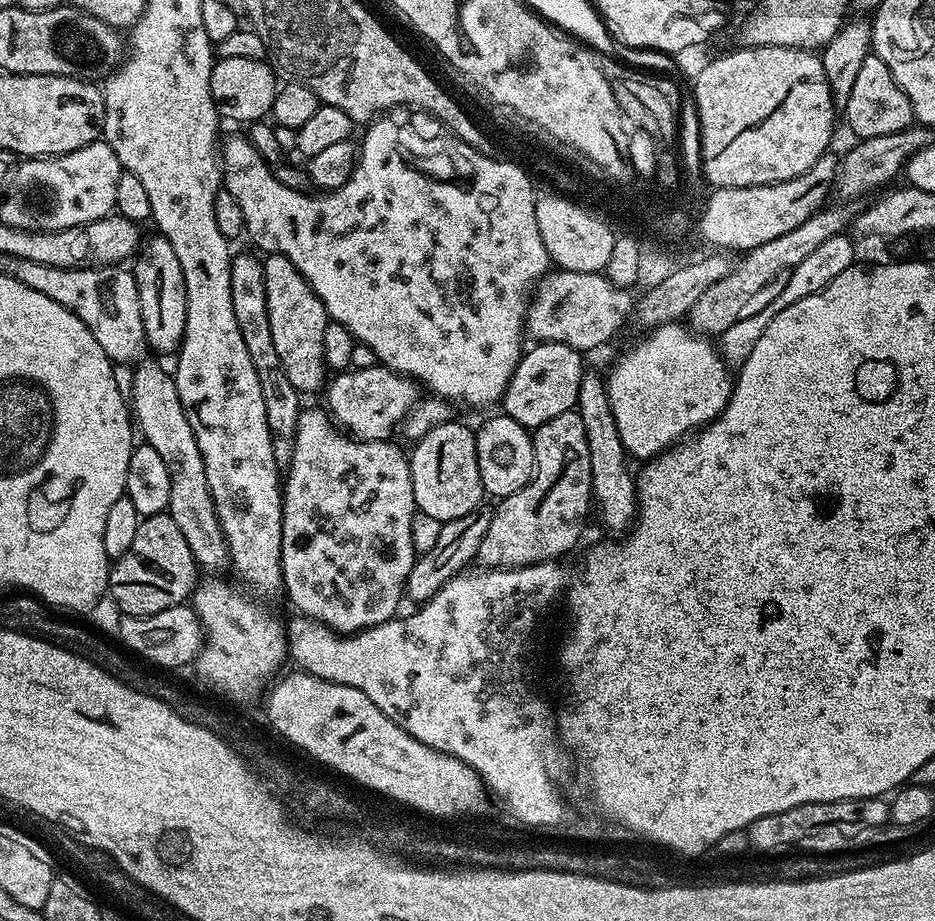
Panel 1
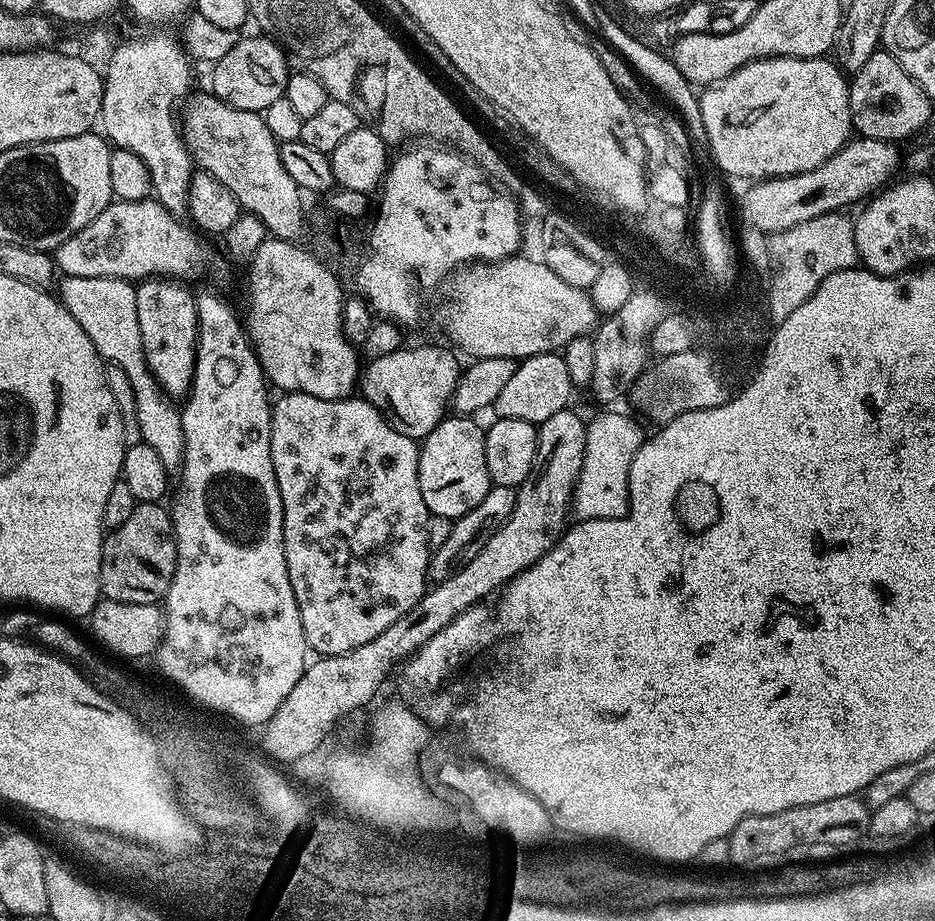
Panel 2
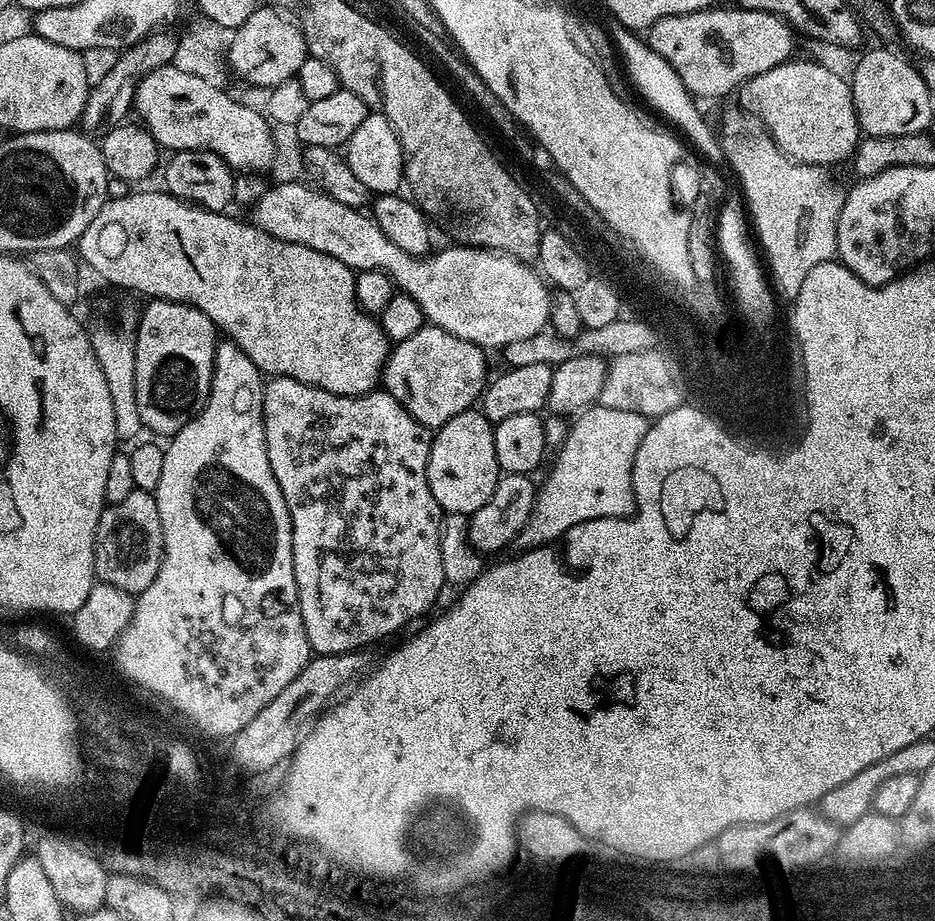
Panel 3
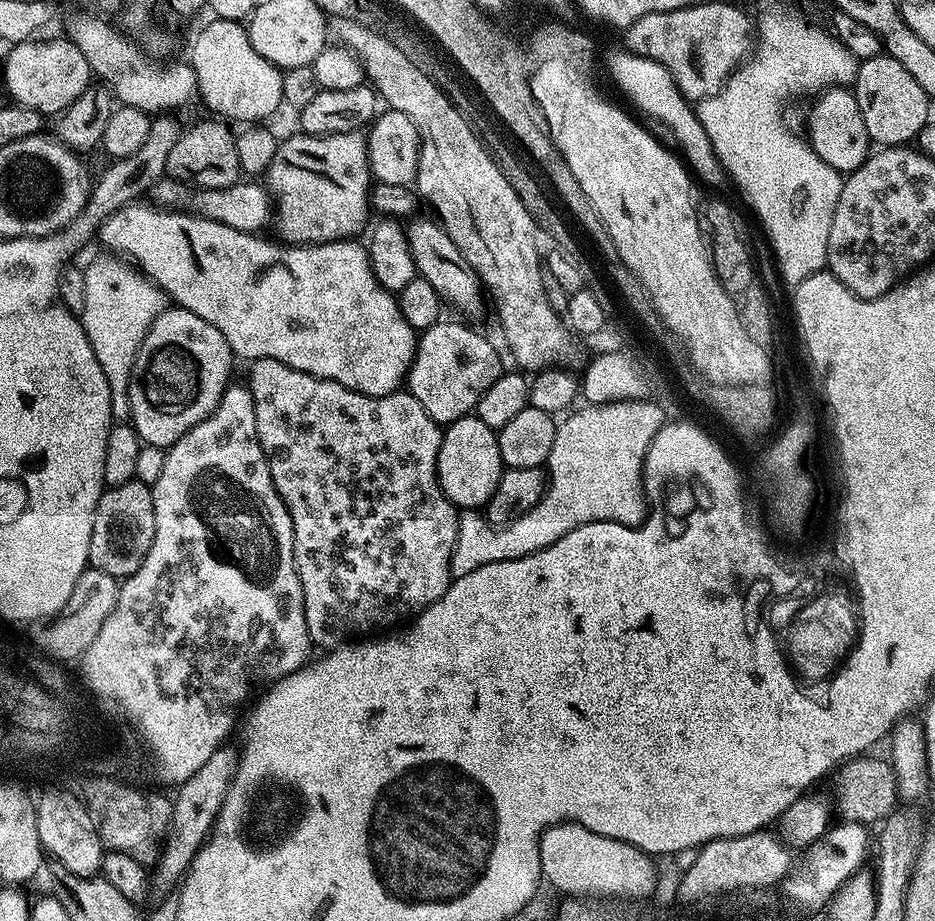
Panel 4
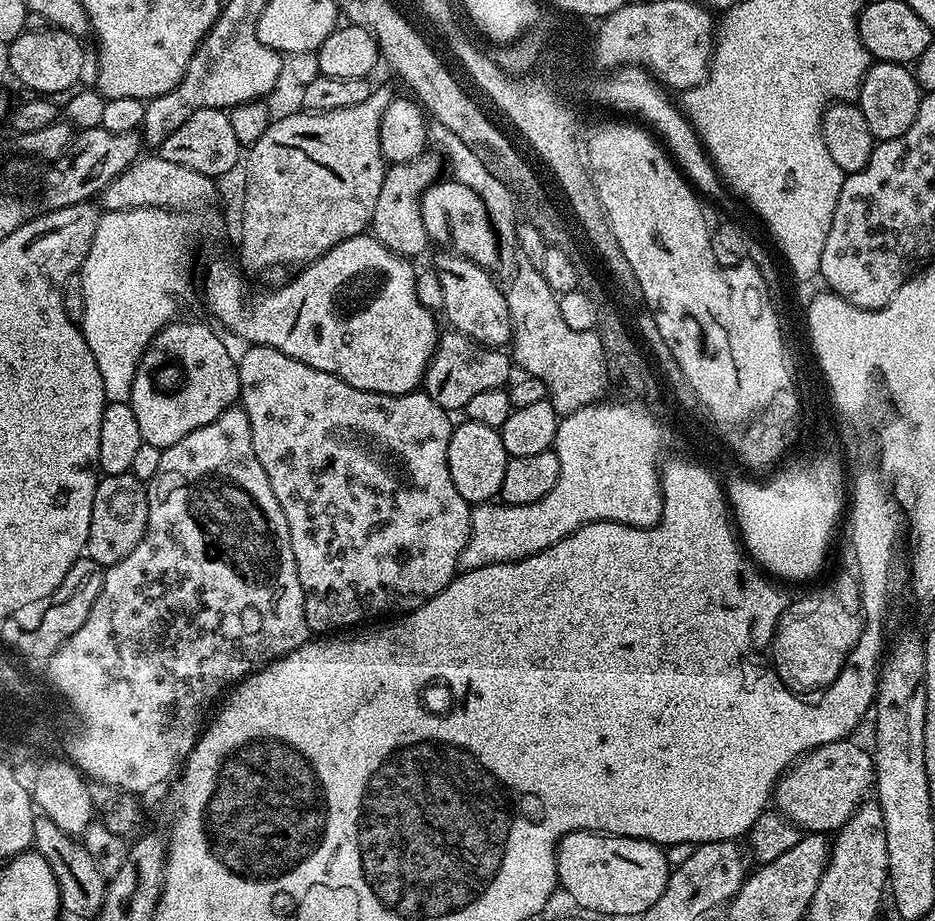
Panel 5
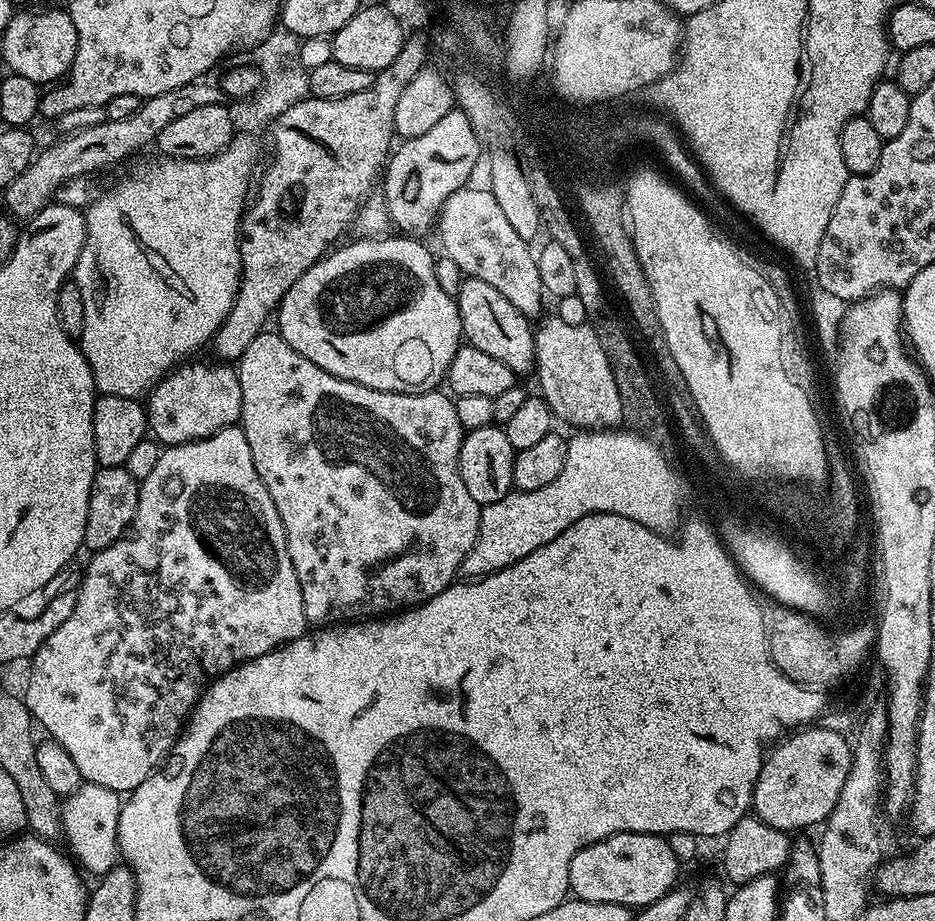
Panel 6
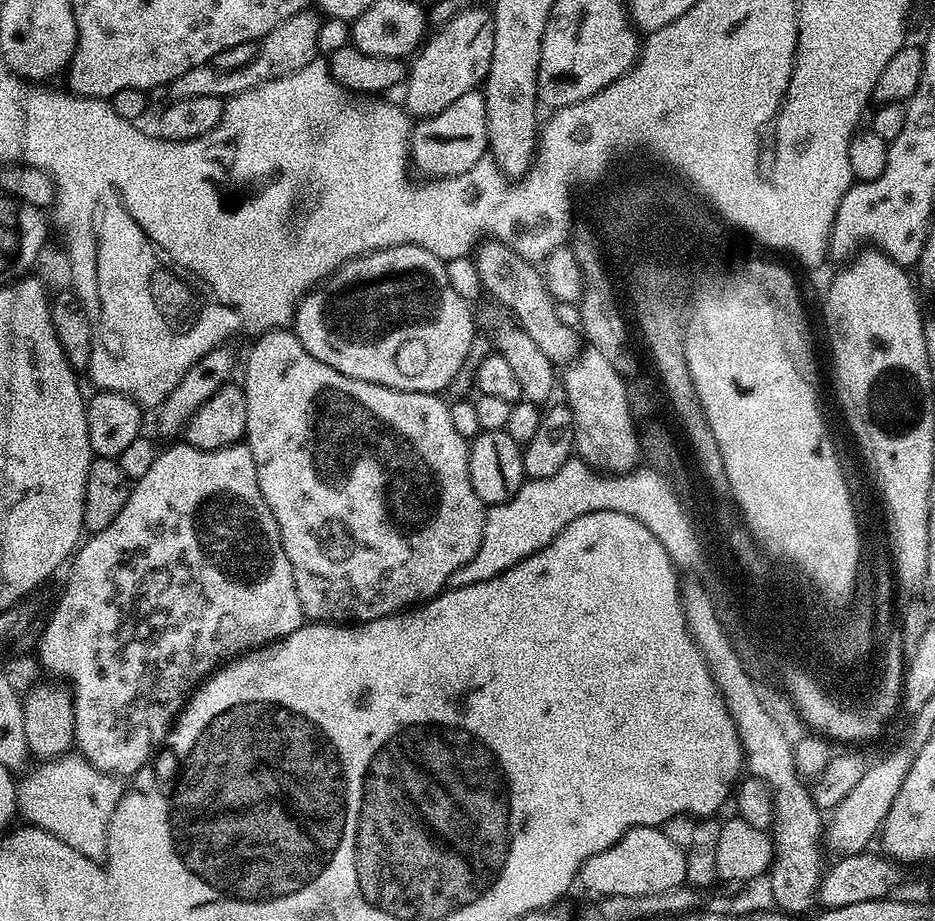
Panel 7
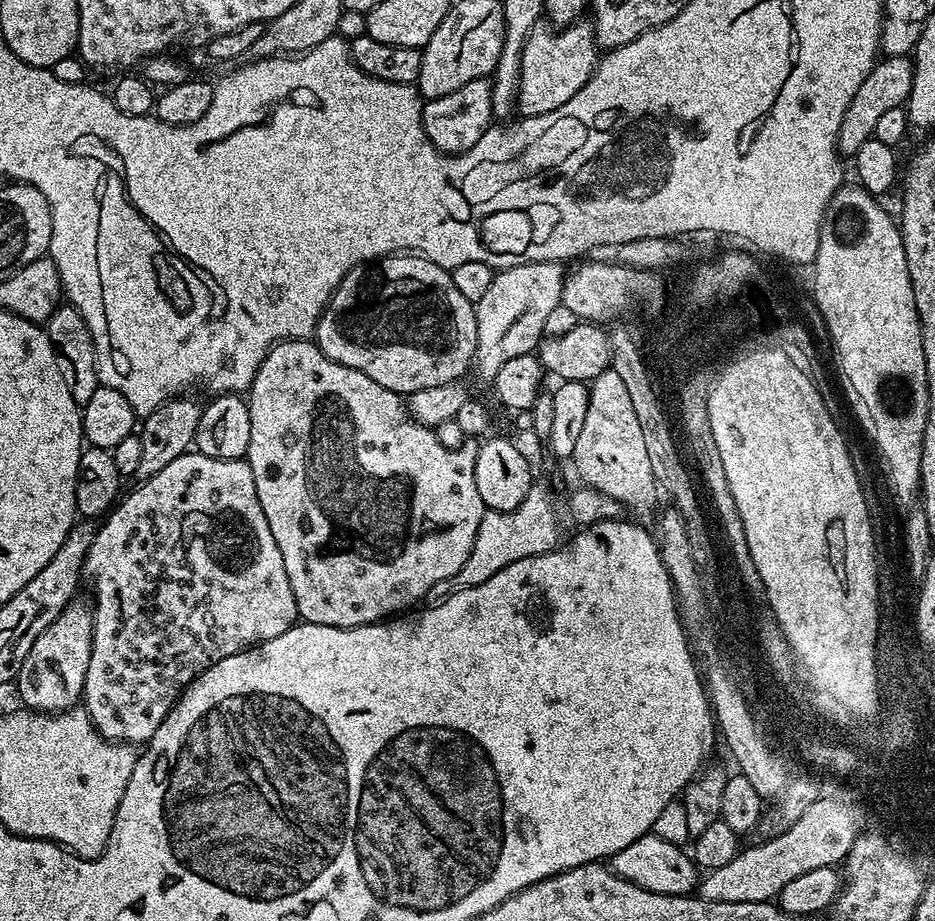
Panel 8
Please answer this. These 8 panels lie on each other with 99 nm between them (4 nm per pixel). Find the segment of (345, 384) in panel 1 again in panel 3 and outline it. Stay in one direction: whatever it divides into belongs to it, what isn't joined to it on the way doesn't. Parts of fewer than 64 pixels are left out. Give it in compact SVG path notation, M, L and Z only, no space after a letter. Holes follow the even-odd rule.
M425 323L418 334L395 345L384 363L382 388L401 404L423 428L435 430L481 399L490 379L485 349Z

